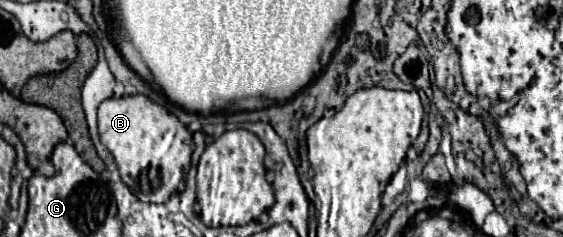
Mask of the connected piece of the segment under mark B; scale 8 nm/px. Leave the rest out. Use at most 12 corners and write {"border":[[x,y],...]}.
{"border":[[146,95],[98,107],[122,181],[166,203],[190,169],[192,133]]}

